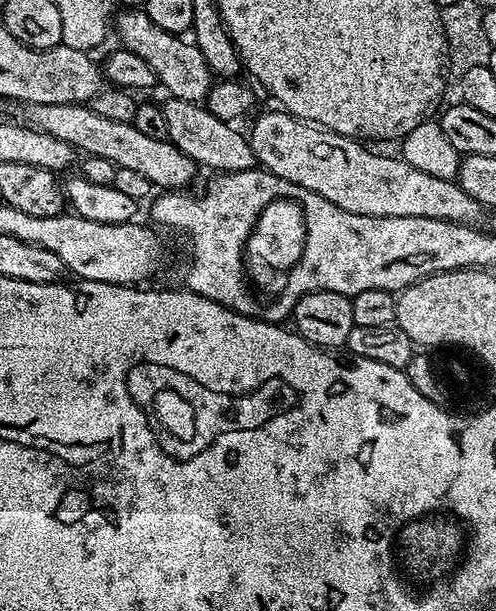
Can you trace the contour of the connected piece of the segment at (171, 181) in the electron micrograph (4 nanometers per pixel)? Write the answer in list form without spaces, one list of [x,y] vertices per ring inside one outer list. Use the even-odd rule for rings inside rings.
[[[89,103],[68,105],[36,105],[31,104],[25,109],[25,123],[29,127],[52,134],[52,138],[60,138],[68,142],[79,153],[108,158],[118,168],[136,170],[147,176],[149,182],[158,190],[182,190],[194,180],[196,163],[186,157],[168,139],[148,138],[141,130],[136,130],[134,123],[111,122],[108,118],[96,114]]]

